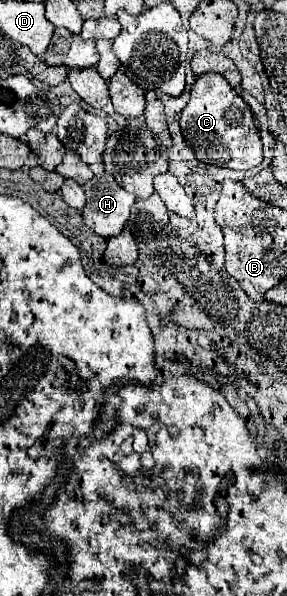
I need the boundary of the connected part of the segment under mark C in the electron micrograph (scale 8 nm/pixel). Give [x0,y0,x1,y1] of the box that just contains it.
[179,74,259,166]

